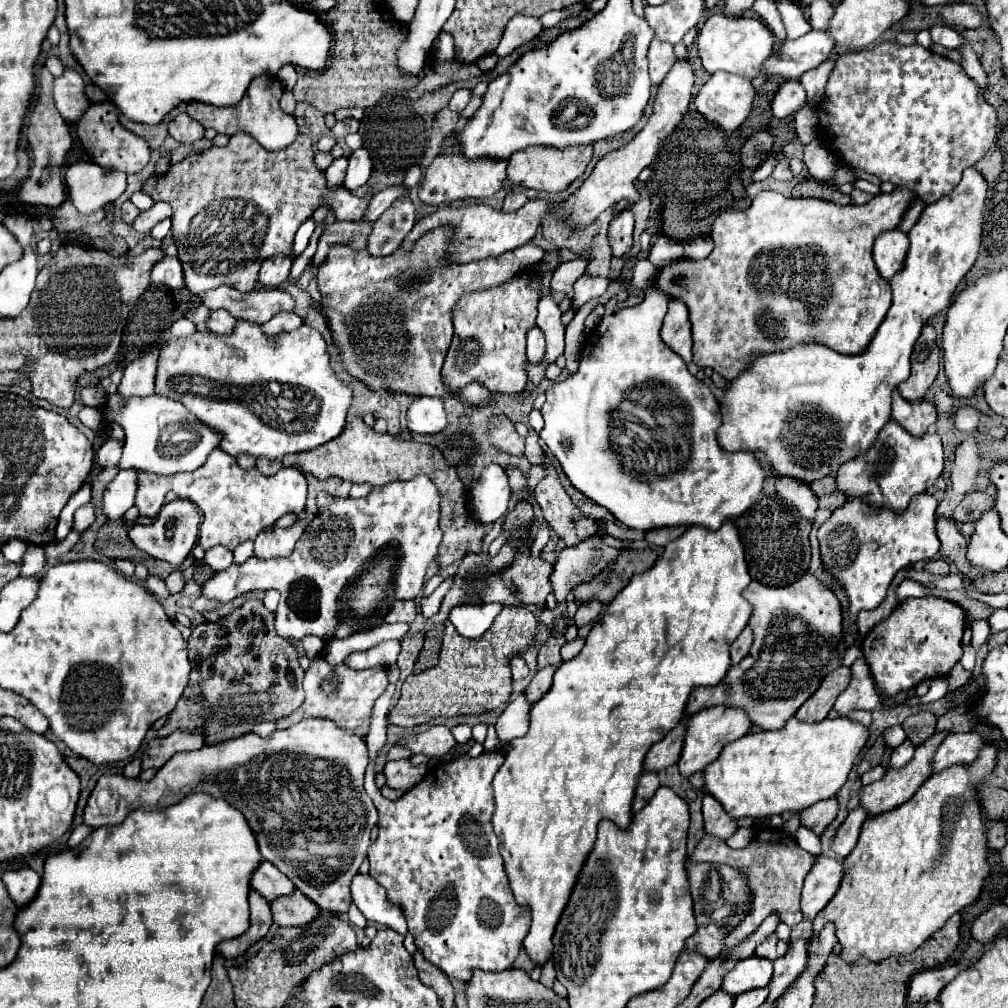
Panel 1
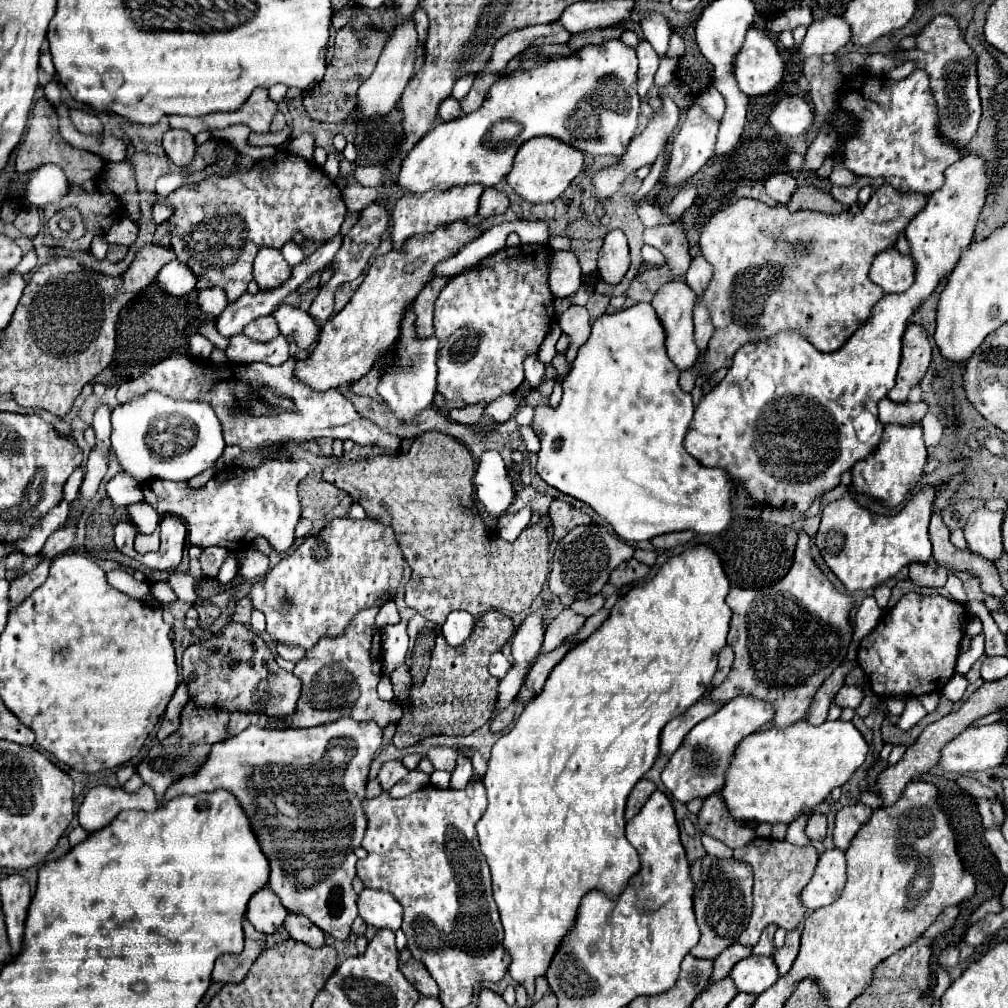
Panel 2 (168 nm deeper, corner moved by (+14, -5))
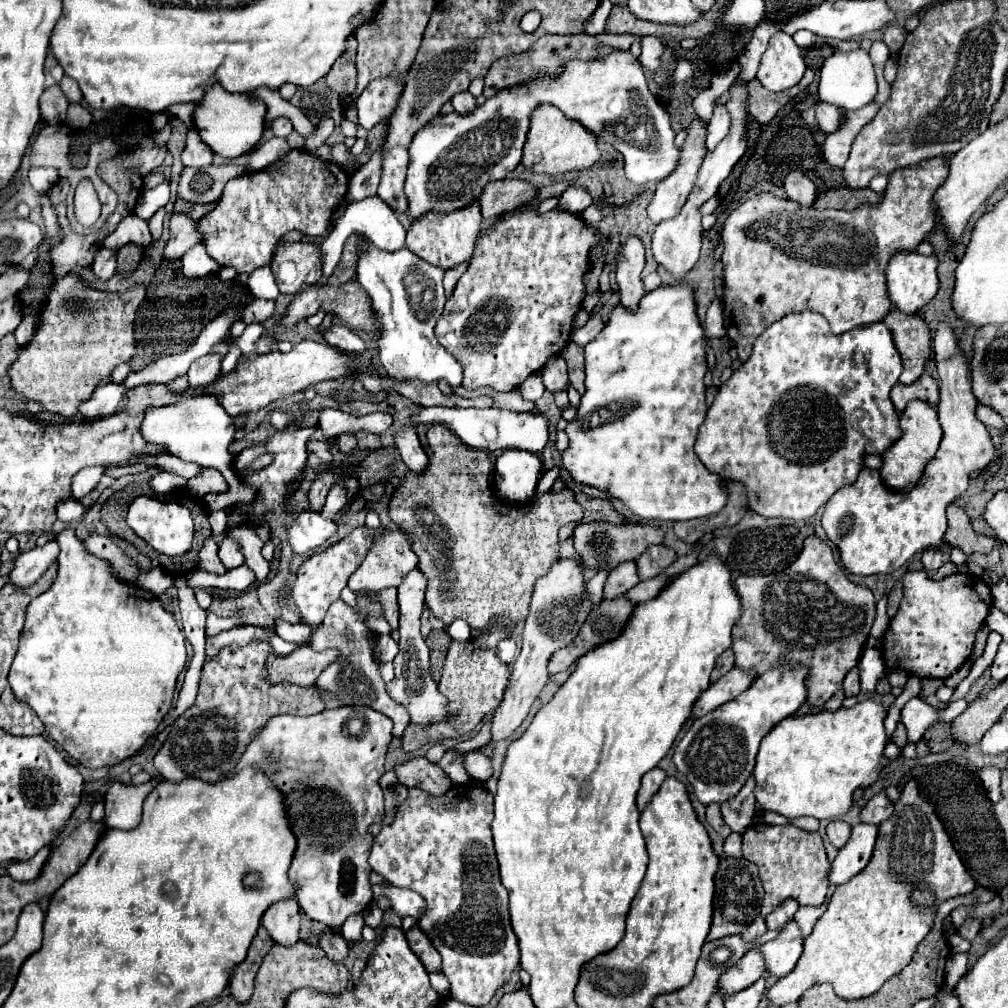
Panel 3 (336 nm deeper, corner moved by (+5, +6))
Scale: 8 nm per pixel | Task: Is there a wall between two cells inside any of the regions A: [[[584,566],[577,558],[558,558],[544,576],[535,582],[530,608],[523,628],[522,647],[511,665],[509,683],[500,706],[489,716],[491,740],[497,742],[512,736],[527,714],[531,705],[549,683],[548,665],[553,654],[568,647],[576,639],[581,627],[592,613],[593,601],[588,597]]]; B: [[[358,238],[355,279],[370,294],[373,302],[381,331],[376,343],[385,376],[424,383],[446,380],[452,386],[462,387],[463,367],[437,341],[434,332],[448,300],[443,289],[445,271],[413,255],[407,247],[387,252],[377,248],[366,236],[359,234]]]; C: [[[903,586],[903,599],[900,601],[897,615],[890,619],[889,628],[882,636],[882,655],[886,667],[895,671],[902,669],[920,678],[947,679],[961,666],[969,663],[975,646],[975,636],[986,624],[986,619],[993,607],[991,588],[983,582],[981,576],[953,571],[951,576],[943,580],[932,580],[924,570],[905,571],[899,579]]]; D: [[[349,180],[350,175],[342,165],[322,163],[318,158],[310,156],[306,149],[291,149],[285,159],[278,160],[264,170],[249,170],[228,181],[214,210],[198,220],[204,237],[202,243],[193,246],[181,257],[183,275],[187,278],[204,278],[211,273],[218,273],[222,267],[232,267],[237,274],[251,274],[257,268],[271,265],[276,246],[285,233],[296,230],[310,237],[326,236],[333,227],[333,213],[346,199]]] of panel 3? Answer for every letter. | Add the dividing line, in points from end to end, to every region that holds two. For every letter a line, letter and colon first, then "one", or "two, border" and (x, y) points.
A: one
B: one
C: one
D: two, border (202, 243), (206, 251), (222, 266)

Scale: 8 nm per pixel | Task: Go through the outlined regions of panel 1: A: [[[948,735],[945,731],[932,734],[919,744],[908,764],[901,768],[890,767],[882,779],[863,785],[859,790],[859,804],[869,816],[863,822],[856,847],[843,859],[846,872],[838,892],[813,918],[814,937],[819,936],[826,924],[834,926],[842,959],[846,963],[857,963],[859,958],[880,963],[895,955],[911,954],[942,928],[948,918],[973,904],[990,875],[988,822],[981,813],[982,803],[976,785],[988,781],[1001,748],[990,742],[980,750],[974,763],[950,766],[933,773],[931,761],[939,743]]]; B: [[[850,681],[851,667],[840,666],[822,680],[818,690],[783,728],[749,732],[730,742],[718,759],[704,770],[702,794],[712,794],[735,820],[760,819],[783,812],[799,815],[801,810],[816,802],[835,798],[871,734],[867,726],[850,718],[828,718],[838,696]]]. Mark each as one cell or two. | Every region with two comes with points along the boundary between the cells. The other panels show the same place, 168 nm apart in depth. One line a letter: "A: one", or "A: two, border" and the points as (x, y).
A: two, border (932, 772), (907, 800), (886, 811), (869, 816)
B: two, border (794, 717), (809, 722), (822, 721), (827, 717)

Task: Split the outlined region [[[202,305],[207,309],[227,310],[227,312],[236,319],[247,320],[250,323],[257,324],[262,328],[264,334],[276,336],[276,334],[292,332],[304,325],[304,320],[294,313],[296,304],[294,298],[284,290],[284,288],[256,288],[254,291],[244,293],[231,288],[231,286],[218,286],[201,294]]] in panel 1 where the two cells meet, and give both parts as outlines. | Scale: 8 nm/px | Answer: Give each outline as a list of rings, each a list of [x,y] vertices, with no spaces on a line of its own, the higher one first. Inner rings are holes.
[[[223,285],[201,294],[201,302],[211,311],[227,310],[234,318],[247,320],[260,327],[275,314],[296,308],[294,298],[283,287],[256,288],[244,293]]]
[[[282,311],[275,314],[271,320],[265,322],[261,326],[262,332],[268,336],[276,336],[276,334],[292,332],[304,325],[304,320],[294,311]]]

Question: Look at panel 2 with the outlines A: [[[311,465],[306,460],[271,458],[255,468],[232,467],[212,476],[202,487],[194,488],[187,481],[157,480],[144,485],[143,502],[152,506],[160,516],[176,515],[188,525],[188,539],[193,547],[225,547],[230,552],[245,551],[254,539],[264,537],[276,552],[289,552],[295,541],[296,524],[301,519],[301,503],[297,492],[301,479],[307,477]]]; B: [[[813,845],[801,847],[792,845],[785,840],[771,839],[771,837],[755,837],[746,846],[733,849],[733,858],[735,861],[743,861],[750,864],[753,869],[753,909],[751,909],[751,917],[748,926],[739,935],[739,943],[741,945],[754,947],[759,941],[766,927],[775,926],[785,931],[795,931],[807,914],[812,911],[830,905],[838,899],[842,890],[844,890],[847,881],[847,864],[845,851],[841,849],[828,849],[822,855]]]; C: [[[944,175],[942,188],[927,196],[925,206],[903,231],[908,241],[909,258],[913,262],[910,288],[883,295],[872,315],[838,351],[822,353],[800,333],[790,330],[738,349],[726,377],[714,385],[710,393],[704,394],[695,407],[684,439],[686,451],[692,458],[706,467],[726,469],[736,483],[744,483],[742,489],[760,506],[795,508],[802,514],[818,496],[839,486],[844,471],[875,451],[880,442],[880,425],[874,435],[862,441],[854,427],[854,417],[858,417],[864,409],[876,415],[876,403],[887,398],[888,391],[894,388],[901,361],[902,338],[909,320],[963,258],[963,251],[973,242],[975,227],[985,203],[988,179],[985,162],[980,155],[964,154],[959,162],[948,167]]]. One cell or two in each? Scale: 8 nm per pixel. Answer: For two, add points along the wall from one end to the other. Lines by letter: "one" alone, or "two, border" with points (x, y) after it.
A: one
B: two, border (819, 856), (816, 859), (817, 863), (813, 874), (798, 896), (800, 906), (807, 913)
C: one

